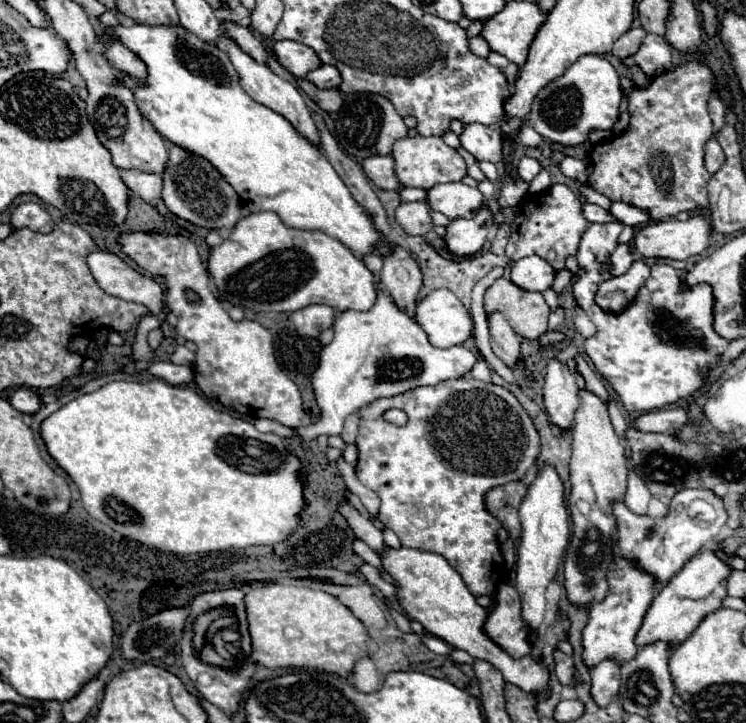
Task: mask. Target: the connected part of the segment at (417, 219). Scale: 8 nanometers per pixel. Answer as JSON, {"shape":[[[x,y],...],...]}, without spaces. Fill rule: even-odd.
{"shape":[[[423,201],[419,203],[401,203],[395,211],[395,217],[399,225],[409,233],[409,235],[427,235],[433,229],[433,221],[429,215],[431,207]]]}

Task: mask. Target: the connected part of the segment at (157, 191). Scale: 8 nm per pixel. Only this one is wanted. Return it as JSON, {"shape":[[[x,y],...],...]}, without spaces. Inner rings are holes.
{"shape":[[[121,171],[121,179],[135,195],[139,195],[147,203],[151,199],[161,197],[161,183],[163,183],[161,175],[153,175],[145,171]]]}

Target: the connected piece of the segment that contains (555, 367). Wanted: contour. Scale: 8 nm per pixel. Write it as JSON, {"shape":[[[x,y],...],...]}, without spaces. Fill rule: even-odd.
{"shape":[[[551,359],[545,373],[543,385],[543,399],[547,407],[549,421],[559,427],[571,427],[575,409],[577,409],[577,381],[575,373],[569,369],[567,363],[559,359]]]}

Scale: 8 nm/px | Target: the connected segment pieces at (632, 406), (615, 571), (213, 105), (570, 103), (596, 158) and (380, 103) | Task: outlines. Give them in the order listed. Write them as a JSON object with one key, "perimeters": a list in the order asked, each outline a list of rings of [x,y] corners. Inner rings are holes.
{"perimeters":[[[[613,221],[613,223],[593,223],[581,237],[581,245],[577,251],[577,263],[579,269],[585,275],[579,275],[573,283],[573,295],[577,305],[589,315],[589,319],[595,323],[597,333],[589,339],[585,339],[585,353],[593,361],[597,373],[613,387],[613,391],[619,395],[617,399],[623,403],[627,411],[653,411],[661,409],[665,405],[671,405],[683,397],[693,395],[705,385],[705,375],[703,367],[711,361],[715,361],[727,347],[729,339],[721,337],[713,329],[713,289],[707,283],[699,283],[697,287],[685,285],[685,281],[677,275],[677,269],[671,265],[659,265],[655,263],[651,267],[651,275],[645,281],[645,285],[637,291],[637,297],[619,313],[603,311],[595,303],[597,287],[611,279],[609,273],[609,257],[619,245],[619,233],[621,233],[623,223]]],[[[623,557],[613,559],[613,563],[609,565],[607,583],[609,583],[609,593],[605,595],[603,601],[591,605],[589,623],[583,629],[583,647],[585,647],[583,661],[589,667],[595,667],[597,663],[601,663],[607,657],[613,657],[619,663],[625,663],[625,661],[633,659],[633,655],[637,655],[639,647],[635,645],[635,637],[637,637],[643,617],[659,589],[659,583],[657,583],[657,579],[653,579],[653,575],[641,571],[637,567],[637,563],[627,561]]],[[[113,11],[103,13],[101,23],[107,27],[107,33],[121,39],[125,47],[139,55],[147,65],[149,77],[147,83],[139,83],[133,77],[125,77],[123,83],[133,89],[137,105],[143,115],[153,123],[153,127],[171,143],[197,153],[211,161],[227,183],[243,199],[243,207],[251,213],[257,211],[275,211],[281,221],[295,229],[317,229],[339,241],[343,241],[355,255],[375,253],[377,241],[383,239],[373,225],[371,215],[353,199],[347,185],[341,181],[337,171],[331,167],[327,157],[319,151],[317,145],[307,141],[283,115],[271,111],[265,105],[255,103],[239,85],[239,75],[233,69],[225,51],[215,45],[207,45],[189,33],[183,27],[165,27],[165,25],[127,25],[121,23]]],[[[601,55],[579,57],[561,77],[545,85],[533,99],[527,123],[545,139],[561,145],[585,143],[595,129],[611,129],[619,117],[619,75]]],[[[699,59],[685,61],[677,69],[651,79],[645,89],[635,89],[629,95],[629,127],[621,135],[595,145],[591,151],[593,173],[589,175],[589,185],[611,201],[623,201],[647,211],[653,221],[707,207],[707,181],[711,175],[703,165],[703,147],[713,137],[713,123],[707,111],[711,91],[713,73],[709,65]]],[[[353,93],[345,95],[345,103],[335,117],[335,137],[349,155],[363,161],[373,155],[389,155],[397,139],[407,137],[407,125],[403,117],[395,111],[389,99],[375,93]]]]}

